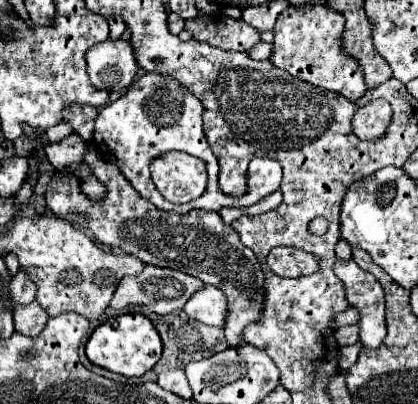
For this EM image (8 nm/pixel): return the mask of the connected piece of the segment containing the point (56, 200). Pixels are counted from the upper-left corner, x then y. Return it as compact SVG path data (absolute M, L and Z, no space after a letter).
M89 142L89 148L85 162L93 168L93 176L105 186L103 200L89 200L81 190L81 180L73 174L51 172L51 180L45 190L47 208L67 222L89 228L95 240L105 246L121 248L123 252L141 258L145 264L175 268L221 288L227 298L227 318L223 328L227 344L241 344L241 330L261 318L261 306L265 304L265 274L253 250L241 244L239 234L233 226L227 226L217 212L191 210L183 216L161 212L137 194L115 164L101 160L93 142Z

